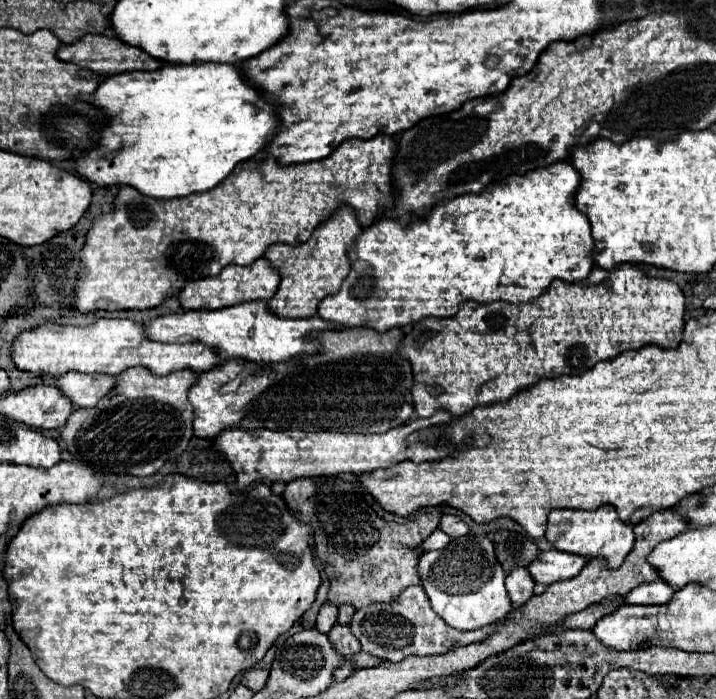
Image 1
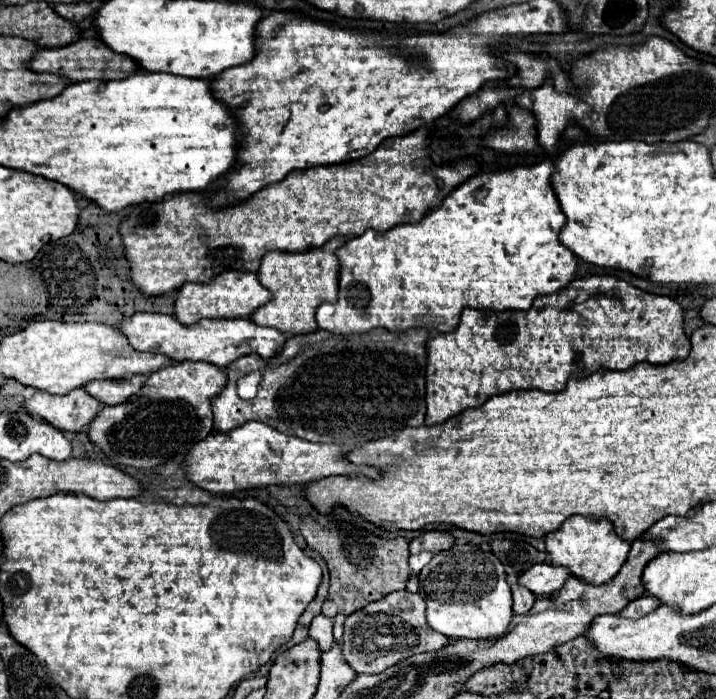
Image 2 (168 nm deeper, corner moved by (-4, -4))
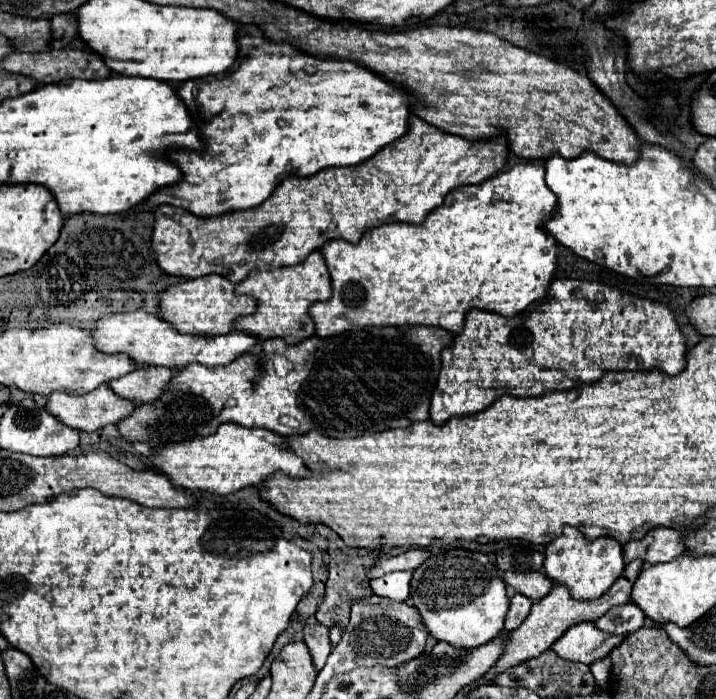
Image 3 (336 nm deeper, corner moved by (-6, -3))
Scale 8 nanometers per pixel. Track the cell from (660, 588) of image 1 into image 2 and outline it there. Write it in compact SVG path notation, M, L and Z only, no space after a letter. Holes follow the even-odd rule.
M641 596L633 602L629 602L623 610L621 610L621 616L627 616L627 618L641 618L645 614L649 614L651 610L655 610L661 602L655 598L655 596Z

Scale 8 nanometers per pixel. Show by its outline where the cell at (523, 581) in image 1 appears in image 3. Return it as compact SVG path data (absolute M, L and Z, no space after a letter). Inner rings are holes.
M519 593L513 595L511 603L509 603L509 611L505 615L505 629L507 631L517 629L527 619L531 605L533 605L533 601L529 601L525 595L519 595Z

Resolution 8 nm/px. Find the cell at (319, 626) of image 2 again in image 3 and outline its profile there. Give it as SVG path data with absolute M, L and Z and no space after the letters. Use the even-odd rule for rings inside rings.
M307 623L303 629L303 643L307 645L311 659L313 659L313 667L317 667L317 671L323 669L329 653L331 653L331 641L329 641L329 629L325 629L321 623Z

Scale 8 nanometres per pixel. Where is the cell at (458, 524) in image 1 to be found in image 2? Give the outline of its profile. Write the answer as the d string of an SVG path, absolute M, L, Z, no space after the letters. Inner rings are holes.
M425 530L421 532L417 538L411 540L411 554L419 552L419 550L431 550L431 552L441 552L441 550L449 550L455 544L455 538L445 532L445 530Z

